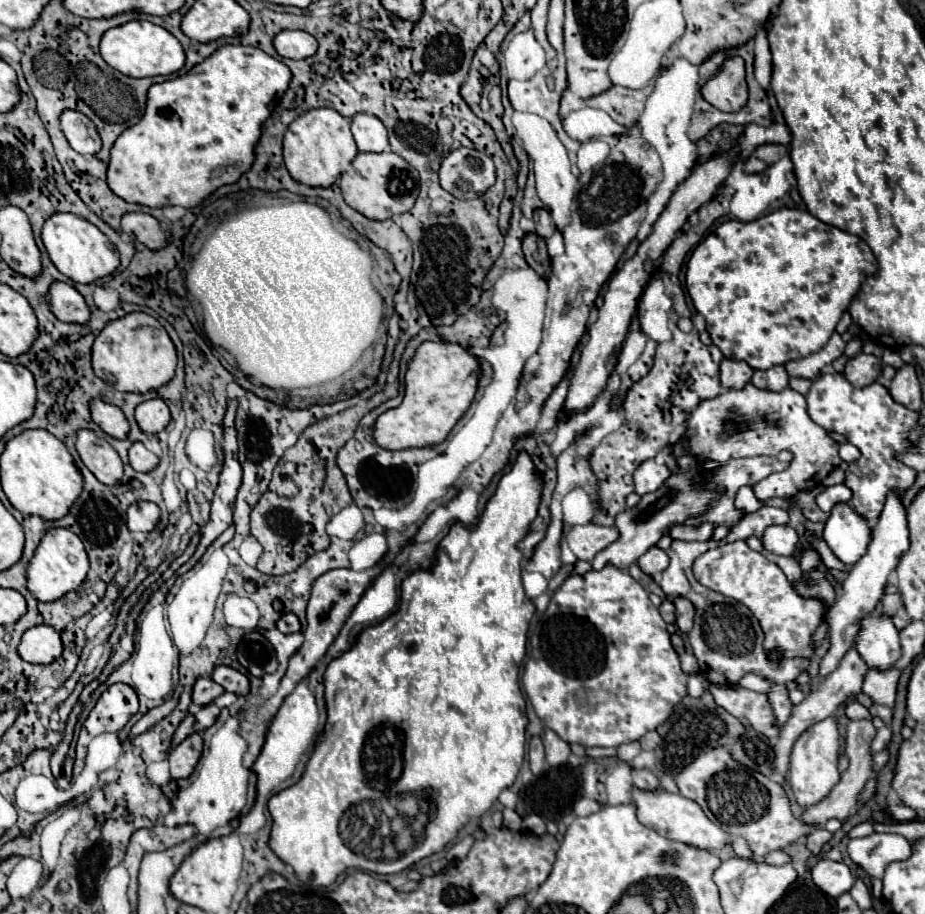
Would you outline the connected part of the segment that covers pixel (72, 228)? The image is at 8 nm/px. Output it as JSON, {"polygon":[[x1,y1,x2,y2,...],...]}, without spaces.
{"polygon":[[53,213,53,217,43,225,41,239,53,265,73,283,93,283,95,279,113,273,119,265,115,245,93,223,77,217,75,213]]}

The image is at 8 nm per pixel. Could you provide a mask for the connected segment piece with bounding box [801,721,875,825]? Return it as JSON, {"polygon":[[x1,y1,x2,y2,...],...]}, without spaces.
{"polygon":[[849,721,847,725,847,739,845,739,845,755,849,757,851,765,849,769,841,775,841,781,831,789,829,797,825,797,823,801,819,801,817,805,805,809,801,821,805,823,821,823,825,825,829,819,839,819,839,821,845,821,857,807,857,797,865,785,865,781,869,779,871,775,871,767,873,767,873,761,871,761,871,753,869,753,869,745,875,737,875,727,871,721]]}

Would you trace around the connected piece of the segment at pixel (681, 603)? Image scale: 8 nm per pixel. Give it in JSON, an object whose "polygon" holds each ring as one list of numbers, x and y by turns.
{"polygon":[[675,597,675,615,677,615,675,623,681,631,689,631,693,627,695,609,693,609,693,603,687,597]]}

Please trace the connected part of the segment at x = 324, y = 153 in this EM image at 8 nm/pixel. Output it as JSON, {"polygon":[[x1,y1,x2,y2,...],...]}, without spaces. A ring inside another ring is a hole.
{"polygon":[[321,107,309,109,307,113,299,115,285,133,283,139,283,159,285,167,293,179,313,185,313,187,329,187,337,181,337,177,345,171,345,167,355,159,359,153,351,129,349,119,341,117,335,109]]}

